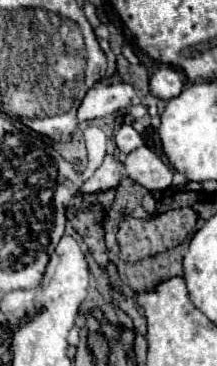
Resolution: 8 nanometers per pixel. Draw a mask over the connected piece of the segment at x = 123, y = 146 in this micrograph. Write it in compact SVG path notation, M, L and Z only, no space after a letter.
M127 123L117 129L115 143L117 143L119 151L123 151L123 153L131 153L133 149L139 149L141 145L145 145L143 137L131 125L127 125Z

